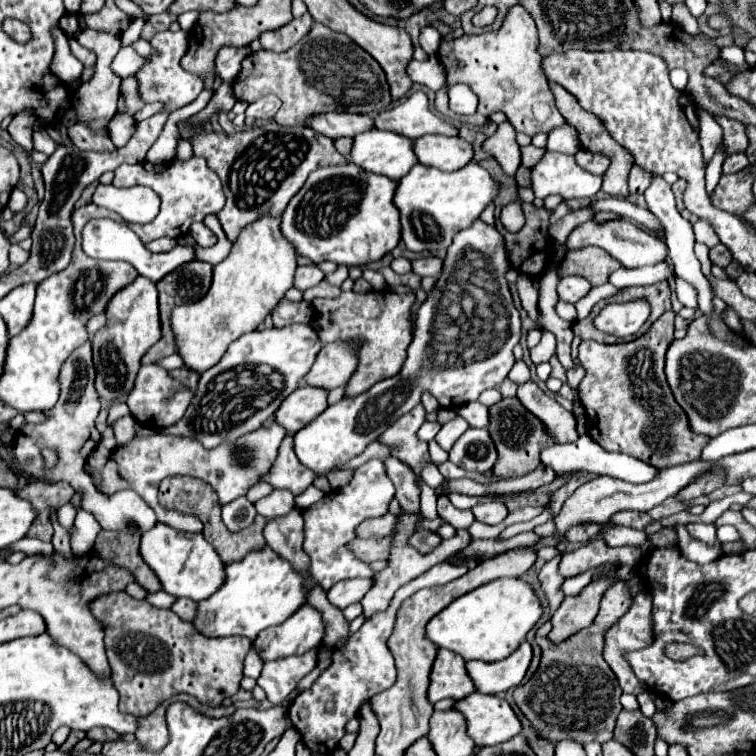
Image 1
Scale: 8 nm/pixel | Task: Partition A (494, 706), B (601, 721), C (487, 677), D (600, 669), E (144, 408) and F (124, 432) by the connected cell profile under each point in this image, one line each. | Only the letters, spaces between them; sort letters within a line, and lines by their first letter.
A
B D
C
E
F

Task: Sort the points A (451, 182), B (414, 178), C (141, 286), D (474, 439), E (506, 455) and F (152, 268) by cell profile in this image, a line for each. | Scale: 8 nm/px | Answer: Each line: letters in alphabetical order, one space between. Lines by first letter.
A B
C
D
E
F

